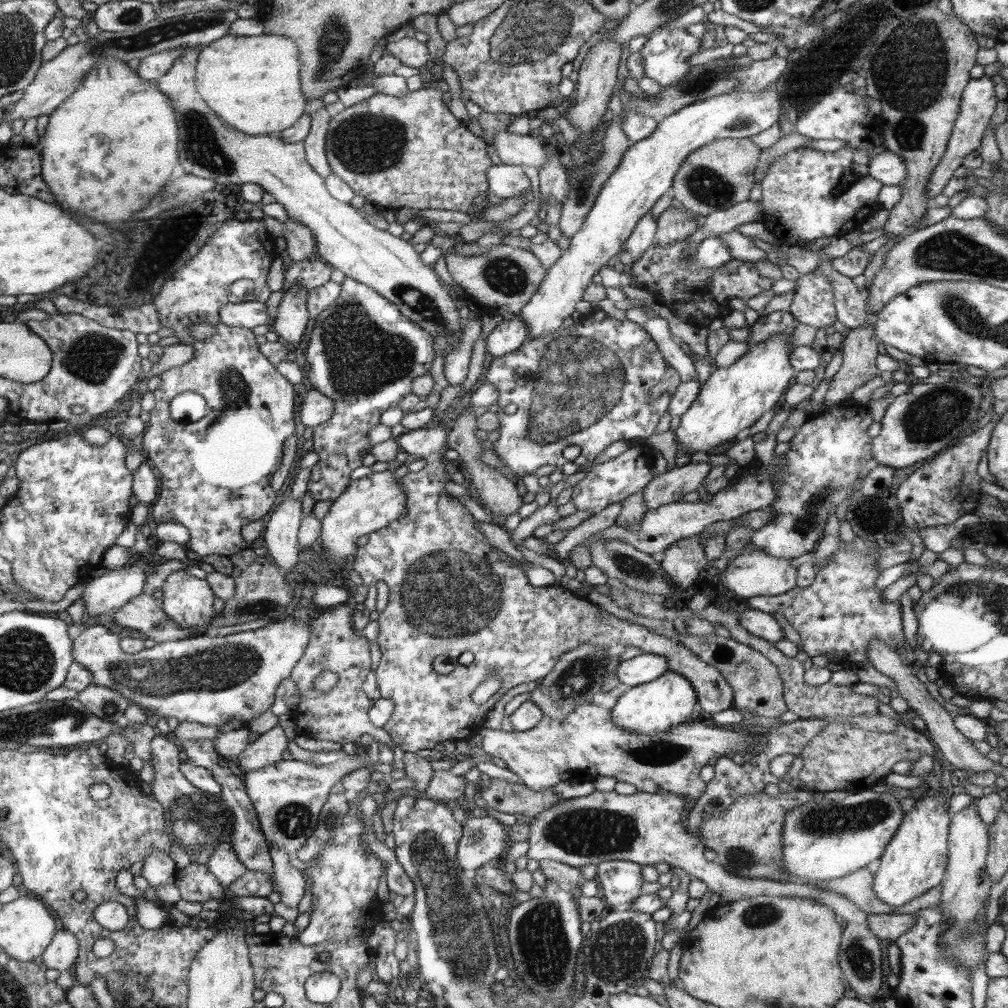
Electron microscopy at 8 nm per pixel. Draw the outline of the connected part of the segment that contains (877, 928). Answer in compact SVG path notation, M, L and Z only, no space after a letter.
M872 914L869 928L882 940L896 941L906 935L917 922L915 914Z

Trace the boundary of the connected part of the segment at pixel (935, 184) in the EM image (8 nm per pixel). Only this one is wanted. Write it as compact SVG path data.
M984 75L982 78L971 78L964 88L960 101L960 112L956 120L956 126L953 128L953 134L950 135L948 150L946 150L944 158L938 163L938 166L934 168L934 174L930 176L930 183L926 185L926 200L928 202L933 203L933 199L938 194L942 194L942 189L952 178L954 170L961 166L964 157L981 147L980 143L984 130L990 124L990 118L999 101L994 93L994 86L995 84L990 77Z

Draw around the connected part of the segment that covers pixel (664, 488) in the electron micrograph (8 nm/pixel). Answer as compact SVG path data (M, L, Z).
M710 462L688 463L682 468L674 468L665 474L654 476L642 490L648 509L664 504L680 502L684 494L696 491L702 485L713 467Z

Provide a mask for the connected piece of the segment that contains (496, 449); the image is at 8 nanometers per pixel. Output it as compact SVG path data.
M594 311L591 314L586 314L585 318L574 320L574 323L566 325L566 327L562 326L562 328L554 332L542 333L542 335L534 337L534 339L526 339L526 342L520 348L502 356L494 357L490 366L488 366L488 372L484 374L485 382L492 384L500 394L497 413L499 421L497 431L500 432L500 438L494 442L492 451L506 468L507 474L519 481L522 477L534 474L534 470L537 471L541 466L552 465L562 469L562 466L569 462L564 458L563 454L564 449L568 446L580 447L582 452L580 452L578 458L574 458L573 463L582 467L582 465L592 463L595 459L600 459L604 450L614 442L648 439L650 435L655 434L660 418L669 410L668 402L660 402L662 398L650 399L650 388L656 386L656 384L662 384L662 380L666 380L666 372L670 372L668 370L670 367L672 366L662 356L662 352L660 352L658 344L654 342L654 338L641 325L636 324L633 320L617 320L608 316L606 319L598 320L598 316L594 316Z

